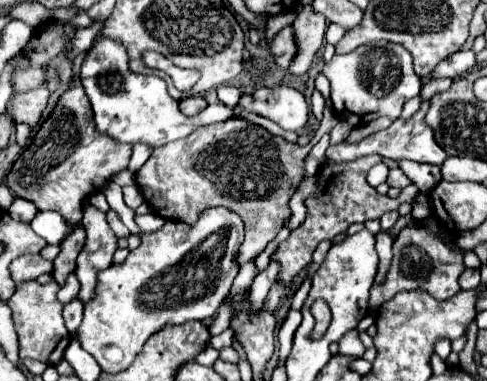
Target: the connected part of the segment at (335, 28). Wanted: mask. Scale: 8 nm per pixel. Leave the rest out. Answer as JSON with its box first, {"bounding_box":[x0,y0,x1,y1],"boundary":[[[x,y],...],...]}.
{"bounding_box":[325,22,345,46],"boundary":[[[331,22],[331,24],[327,26],[325,40],[327,40],[327,44],[333,44],[333,46],[335,46],[335,44],[341,40],[341,36],[343,36],[343,34],[345,34],[345,28],[343,28],[343,26],[339,26],[339,24],[333,24],[333,22]]]}

